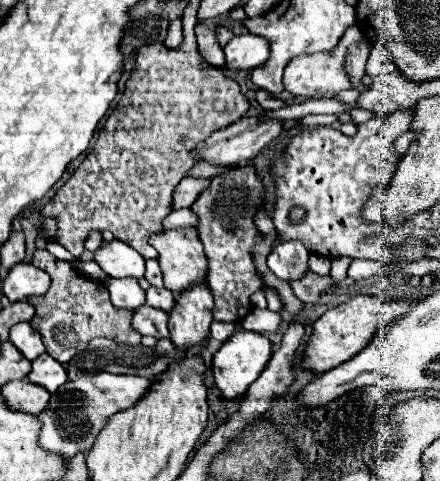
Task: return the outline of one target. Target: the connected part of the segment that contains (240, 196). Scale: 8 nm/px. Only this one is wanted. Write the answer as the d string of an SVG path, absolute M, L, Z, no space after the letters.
M246 166L214 176L210 188L206 188L192 206L200 218L198 234L208 258L208 286L216 302L213 319L218 322L242 322L250 312L250 294L262 290L262 280L252 264L252 248L260 240L254 226L254 214L262 202L262 182L258 180L256 170Z

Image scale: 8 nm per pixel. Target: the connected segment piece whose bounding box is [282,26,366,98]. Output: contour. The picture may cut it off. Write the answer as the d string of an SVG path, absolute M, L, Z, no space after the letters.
M352 26L346 30L344 38L340 40L340 44L334 52L296 56L294 60L290 60L290 64L284 70L284 78L282 78L284 88L295 96L300 95L305 98L322 97L328 92L338 93L341 90L348 90L350 80L348 80L348 74L344 72L344 58L346 58L346 50L350 48L350 44L356 44L360 40L366 40L364 34L358 30L358 26Z

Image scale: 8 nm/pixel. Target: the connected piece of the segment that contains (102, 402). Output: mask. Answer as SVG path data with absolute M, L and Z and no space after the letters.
M100 372L94 376L82 376L78 380L68 380L50 396L50 404L36 416L42 424L38 434L38 444L46 448L46 452L54 452L62 458L72 458L78 452L88 452L96 440L96 434L104 428L106 420L130 408L150 386L148 378L140 376L114 376L108 372Z

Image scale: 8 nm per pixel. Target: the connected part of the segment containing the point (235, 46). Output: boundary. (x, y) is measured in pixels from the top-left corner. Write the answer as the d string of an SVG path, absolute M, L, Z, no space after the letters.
M242 34L234 36L226 46L224 46L224 68L228 70L254 70L260 64L264 64L270 56L268 40L262 36L252 36L252 34Z

